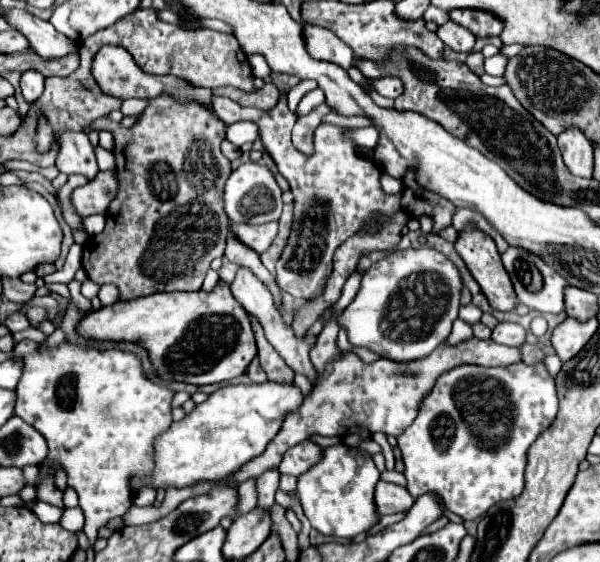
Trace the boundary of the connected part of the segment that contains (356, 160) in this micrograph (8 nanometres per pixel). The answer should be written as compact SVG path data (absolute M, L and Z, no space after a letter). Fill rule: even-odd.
M215 96L213 108L227 124L251 120L259 126L259 138L263 140L265 150L273 156L281 176L291 184L291 192L295 196L295 222L289 242L277 262L277 284L281 290L295 298L309 300L319 296L333 270L335 250L347 238L365 228L369 228L371 234L379 234L383 224L401 212L401 192L383 192L379 186L379 166L373 160L363 158L355 150L355 144L343 138L339 126L317 126L313 156L305 156L295 150L291 144L291 128L297 120L297 114L287 108L285 96L281 96L279 104L267 112L257 108L243 108L221 96Z

